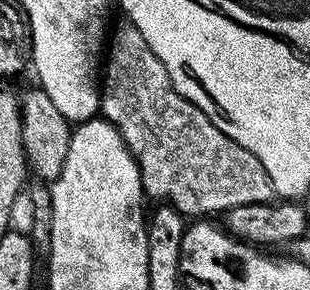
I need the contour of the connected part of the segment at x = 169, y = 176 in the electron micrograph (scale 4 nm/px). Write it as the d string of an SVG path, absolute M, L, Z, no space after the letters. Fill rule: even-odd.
M128 19L122 20L122 25L114 29L112 26L108 34L99 88L100 116L117 128L123 143L131 151L141 172L141 187L146 198L154 197L154 202L173 205L186 215L221 215L231 207L239 207L239 203L274 200L273 184L267 171L263 171L263 163L259 163L247 147L239 147L235 139L223 135L223 131L219 131L219 127L215 127L215 123L211 123L211 119L207 119L195 103L183 99L183 95L175 91L175 83L171 83L171 75L167 75L167 67L159 63L159 55L147 47L147 39L139 35L139 27L132 25Z

